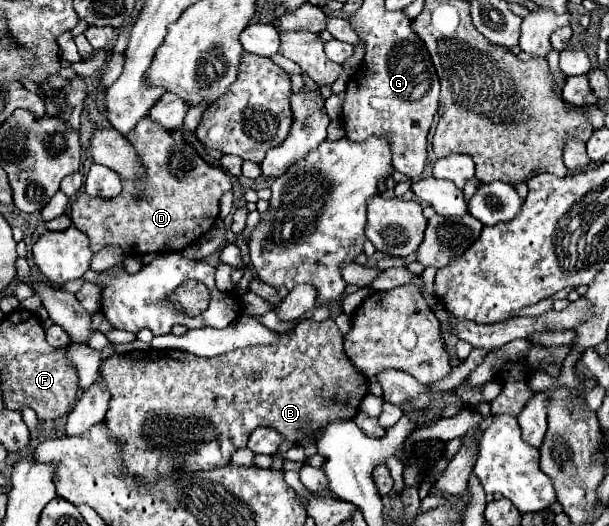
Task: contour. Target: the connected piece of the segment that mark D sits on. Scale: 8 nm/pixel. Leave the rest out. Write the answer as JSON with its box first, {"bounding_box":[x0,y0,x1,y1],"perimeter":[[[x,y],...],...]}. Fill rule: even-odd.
{"bounding_box":[72,118,232,256],"perimeter":[[[152,118],[140,120],[132,136],[126,136],[146,166],[146,176],[138,182],[122,180],[122,194],[110,200],[90,198],[80,192],[72,202],[72,222],[90,238],[92,252],[106,244],[120,246],[128,256],[180,252],[202,238],[218,218],[218,200],[232,188],[222,168],[206,164],[184,140],[180,130],[166,130]]]}

